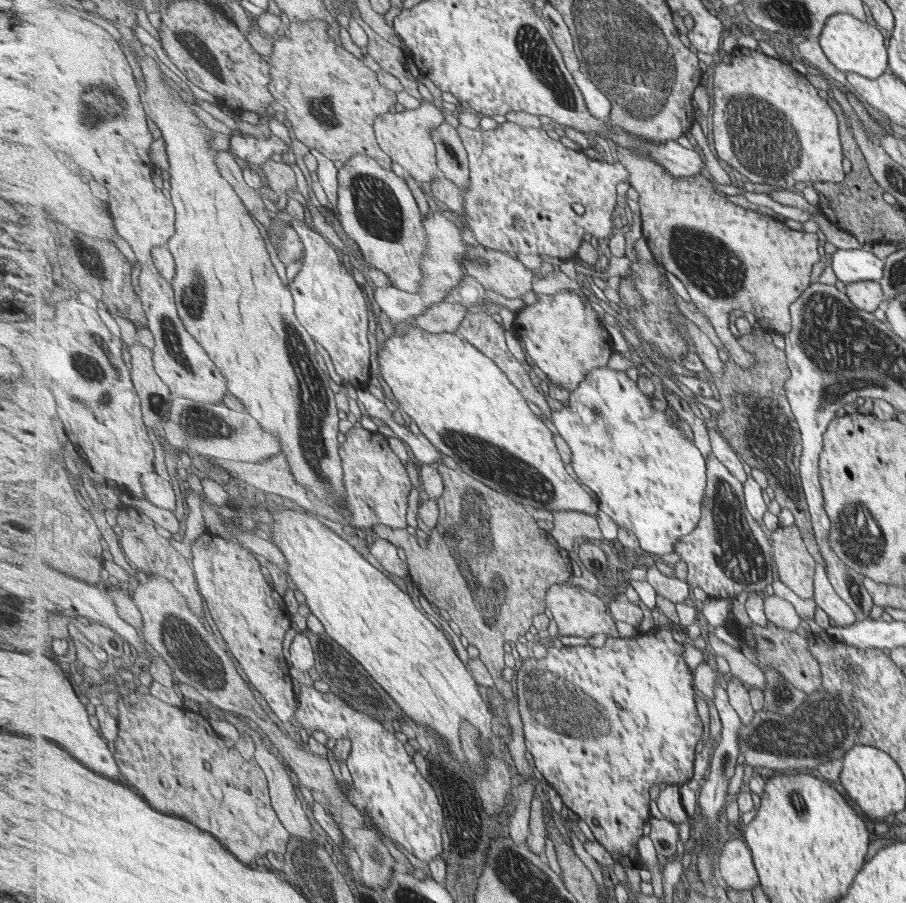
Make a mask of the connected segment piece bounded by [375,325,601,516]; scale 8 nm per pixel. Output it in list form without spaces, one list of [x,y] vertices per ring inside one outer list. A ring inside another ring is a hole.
[[[410,327],[407,334],[397,333],[392,337],[387,337],[385,346],[382,348],[375,348],[376,358],[375,367],[380,366],[380,373],[384,377],[387,384],[395,394],[395,398],[402,406],[402,412],[406,412],[408,419],[414,419],[422,430],[422,432],[446,455],[454,458],[458,462],[458,466],[466,471],[467,475],[477,477],[482,480],[483,484],[490,485],[490,488],[497,489],[500,492],[514,497],[520,504],[531,508],[547,509],[553,513],[556,511],[578,511],[598,516],[601,509],[601,502],[598,500],[597,495],[586,488],[582,482],[578,482],[564,464],[564,456],[558,448],[556,442],[556,429],[550,421],[545,420],[542,416],[532,412],[532,408],[528,406],[528,400],[523,396],[522,390],[514,384],[513,380],[507,376],[507,373],[492,357],[487,356],[476,345],[471,344],[459,333],[444,332],[440,334],[433,334],[432,332],[424,331],[422,327]]]

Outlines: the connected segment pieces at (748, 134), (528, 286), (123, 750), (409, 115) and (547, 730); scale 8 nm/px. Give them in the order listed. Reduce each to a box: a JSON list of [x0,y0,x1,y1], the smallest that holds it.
[[710,46,847,190],[464,244,534,298],[115,691,291,865],[376,102,452,184],[518,628,704,868]]

